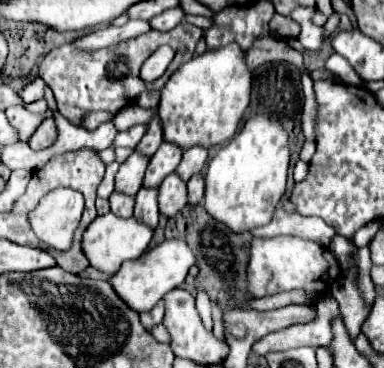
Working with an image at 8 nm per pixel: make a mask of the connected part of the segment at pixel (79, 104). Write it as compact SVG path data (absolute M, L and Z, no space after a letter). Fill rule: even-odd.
M182 21L180 25L176 25L172 31L154 31L150 29L148 33L122 41L114 47L106 47L106 49L98 49L98 51L78 51L74 45L64 45L64 47L56 47L52 49L40 63L38 67L38 75L50 85L54 97L56 97L56 105L58 111L74 125L80 125L82 117L90 111L110 111L110 113L118 113L120 109L124 109L128 103L132 103L142 91L146 89L162 89L164 83L168 81L168 77L186 61L192 57L196 43L202 37L202 29L196 25L190 25L186 21ZM160 45L170 45L176 51L174 61L170 63L168 71L156 79L154 83L146 83L140 79L140 67L142 63L160 47Z

